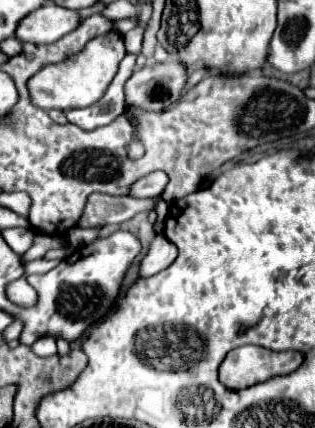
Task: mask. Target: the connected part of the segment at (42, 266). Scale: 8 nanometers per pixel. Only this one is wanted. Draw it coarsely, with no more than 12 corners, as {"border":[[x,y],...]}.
{"border":[[35,260],[25,264],[27,272],[45,274],[61,260]]}

